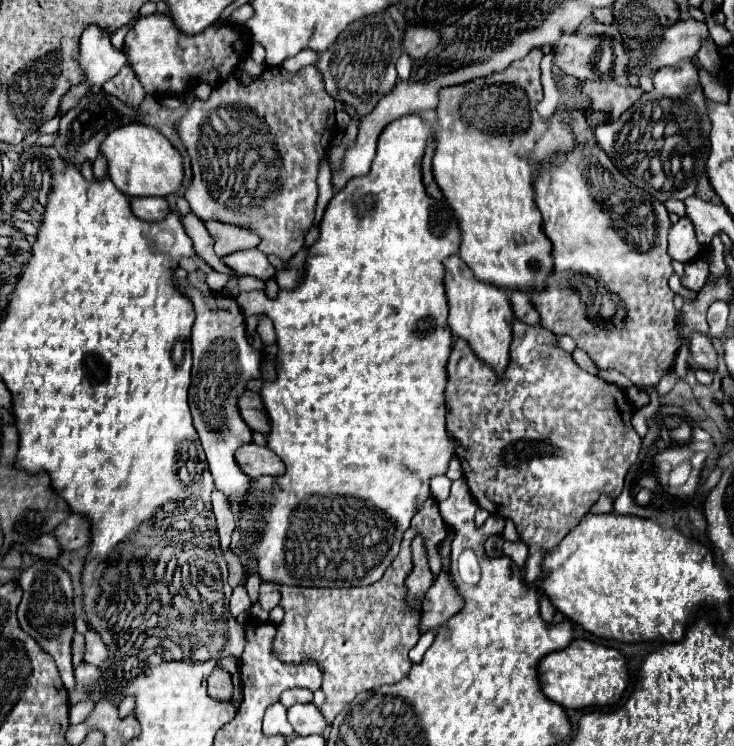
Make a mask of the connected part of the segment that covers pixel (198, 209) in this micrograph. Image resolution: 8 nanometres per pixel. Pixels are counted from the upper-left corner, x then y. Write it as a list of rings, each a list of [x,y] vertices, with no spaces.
[[[267,67],[263,71],[263,75],[259,77],[259,81],[255,81],[251,85],[241,85],[237,77],[229,77],[221,87],[217,87],[211,93],[211,97],[207,101],[195,99],[193,105],[189,107],[189,111],[185,113],[185,117],[177,123],[177,131],[191,155],[191,167],[193,167],[193,181],[185,193],[185,199],[189,201],[191,211],[197,217],[201,217],[203,221],[223,221],[223,223],[231,223],[237,227],[247,227],[259,235],[259,239],[261,239],[259,251],[263,251],[265,255],[277,255],[283,261],[291,259],[303,247],[305,235],[315,219],[315,205],[317,205],[317,193],[319,193],[317,175],[319,175],[321,159],[327,155],[327,145],[331,147],[333,129],[335,129],[335,99],[331,99],[331,95],[327,95],[327,91],[323,91],[323,77],[319,75],[317,67],[303,67],[297,73],[289,73],[281,67]]]

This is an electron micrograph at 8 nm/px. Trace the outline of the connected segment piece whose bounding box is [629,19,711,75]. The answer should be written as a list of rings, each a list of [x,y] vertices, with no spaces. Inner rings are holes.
[[[681,19],[673,27],[665,29],[659,47],[633,49],[629,75],[653,75],[659,67],[677,65],[681,59],[693,59],[701,49],[701,43],[709,39],[709,27],[705,21]]]

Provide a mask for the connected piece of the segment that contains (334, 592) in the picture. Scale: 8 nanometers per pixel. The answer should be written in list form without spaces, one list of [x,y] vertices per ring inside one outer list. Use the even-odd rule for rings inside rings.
[[[427,499],[415,513],[411,527],[401,541],[399,555],[377,583],[349,589],[281,587],[285,617],[279,623],[279,631],[273,641],[273,655],[285,663],[301,663],[303,659],[321,661],[323,693],[327,695],[327,703],[321,707],[321,713],[329,726],[335,715],[343,711],[343,707],[349,705],[361,691],[369,691],[385,683],[397,683],[413,665],[407,653],[419,639],[419,613],[405,603],[403,581],[411,571],[411,539],[415,533],[421,533],[427,539],[429,565],[437,577],[441,567],[437,543],[443,541],[443,519],[439,515],[437,501]],[[393,623],[399,627],[393,629]]]

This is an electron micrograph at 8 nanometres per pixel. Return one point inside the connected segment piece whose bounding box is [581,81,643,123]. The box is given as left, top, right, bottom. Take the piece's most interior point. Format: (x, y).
(612, 100)

